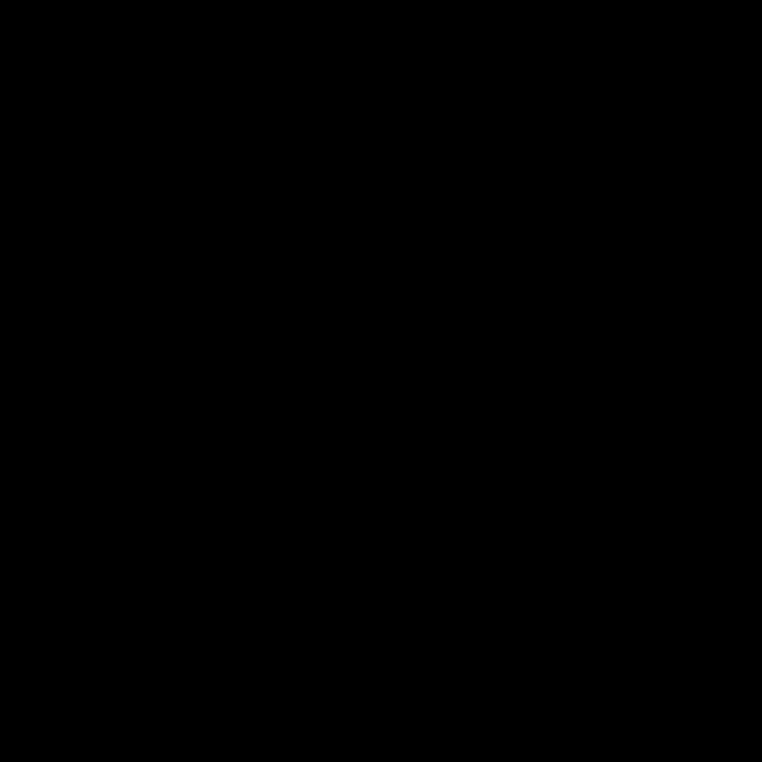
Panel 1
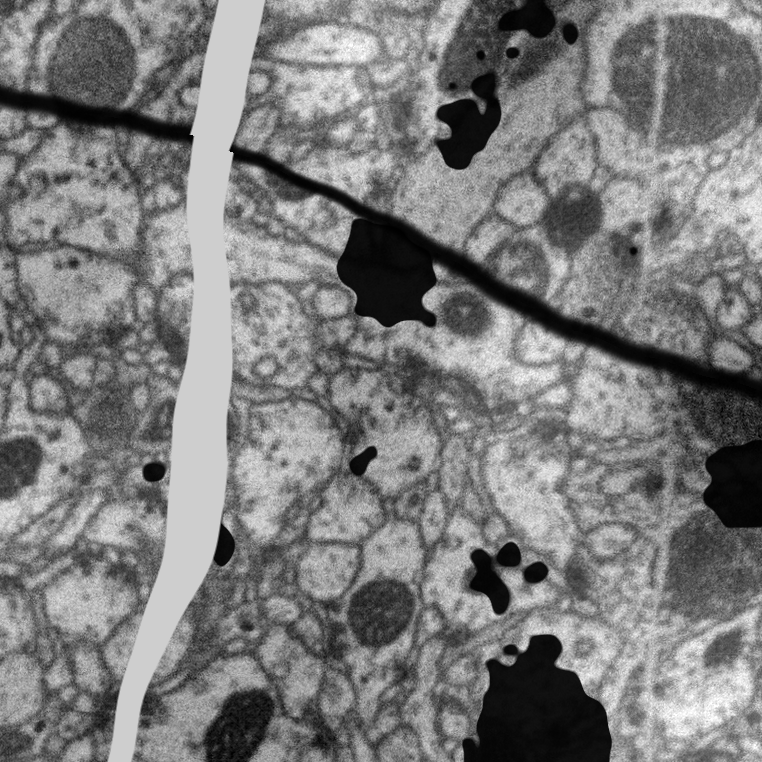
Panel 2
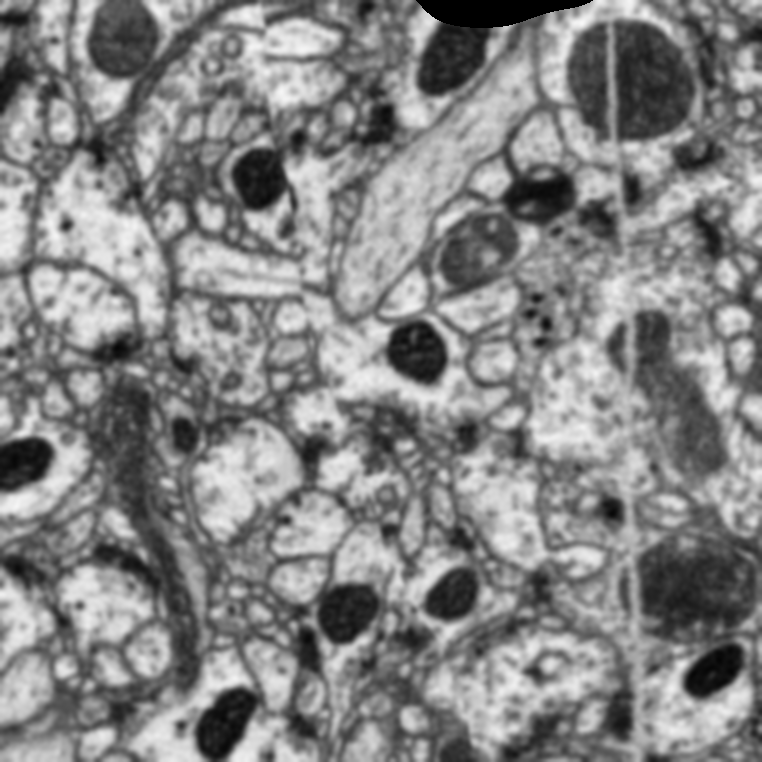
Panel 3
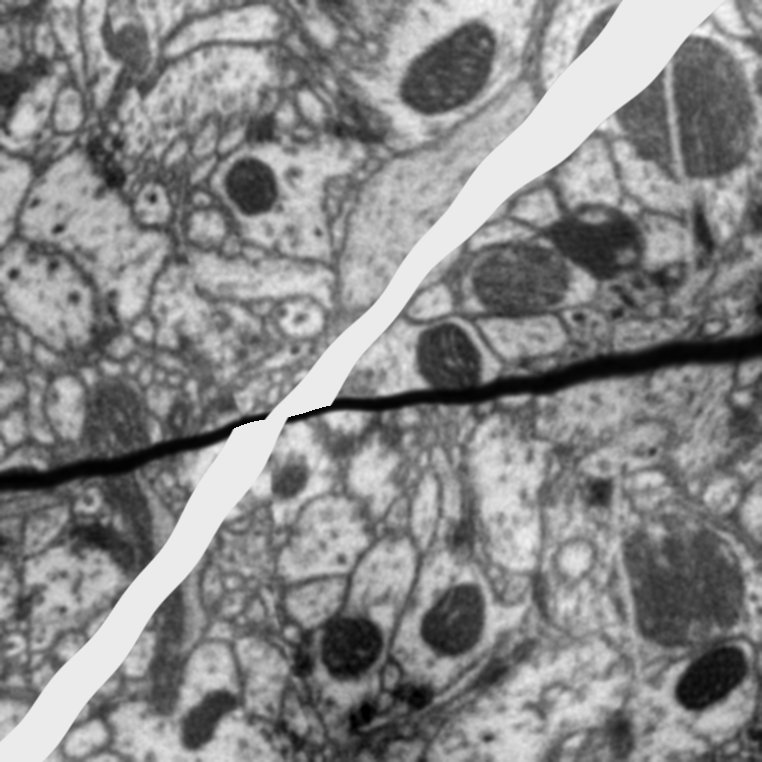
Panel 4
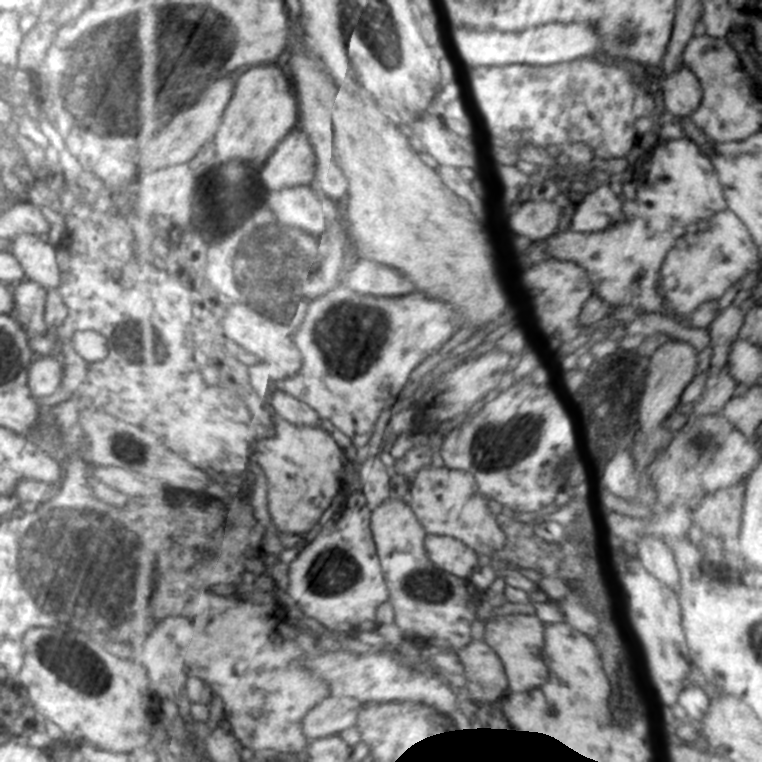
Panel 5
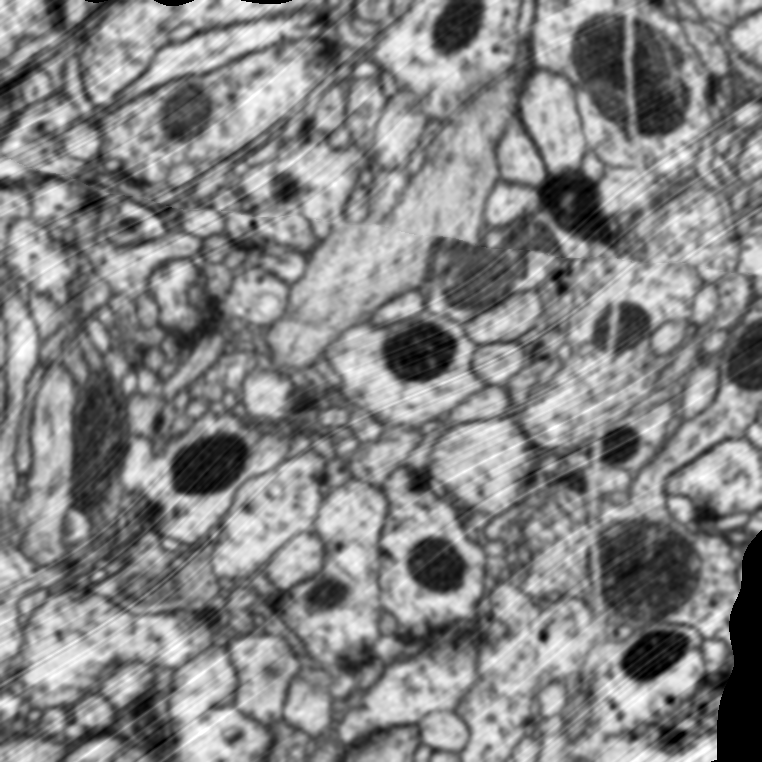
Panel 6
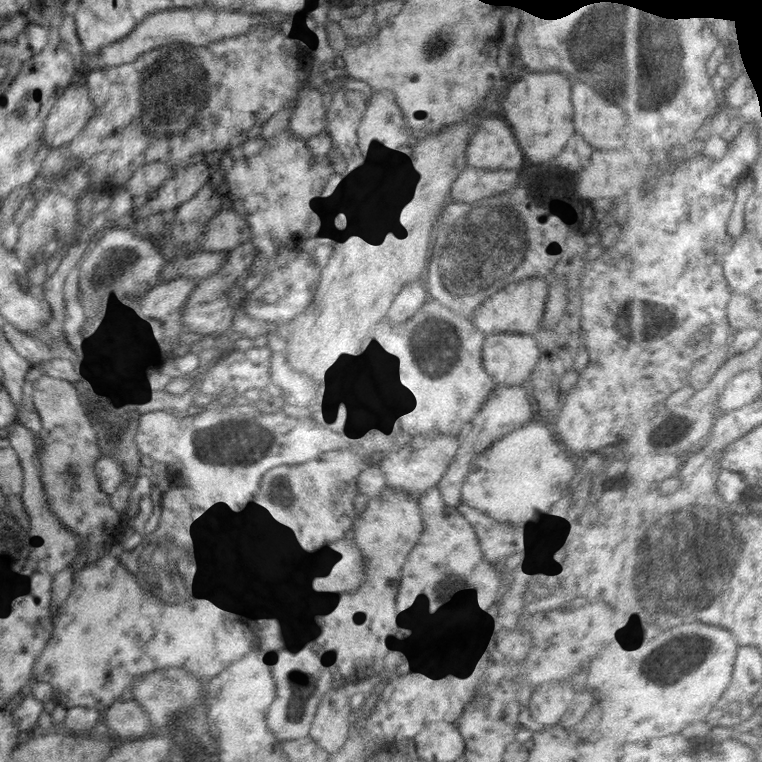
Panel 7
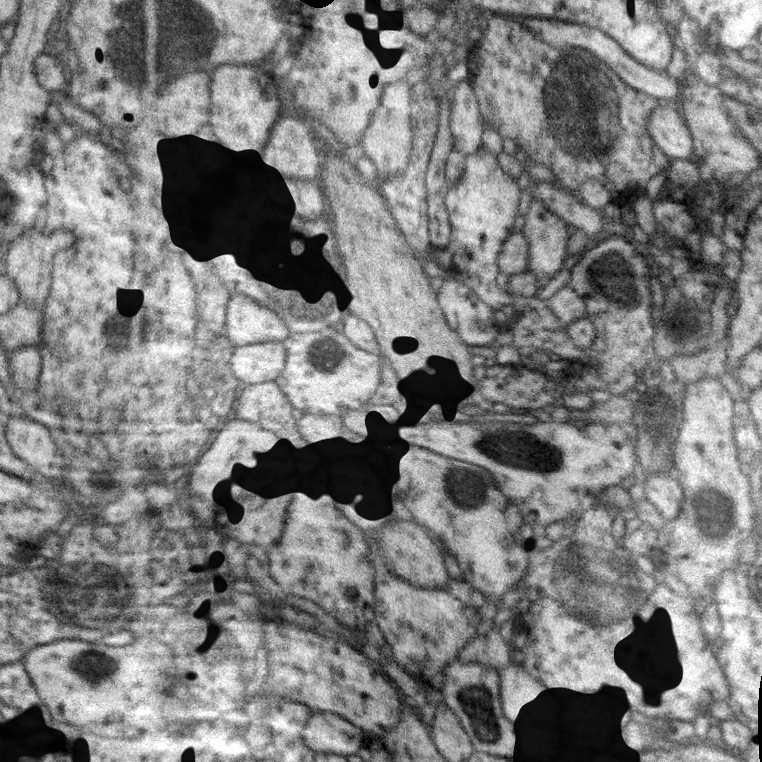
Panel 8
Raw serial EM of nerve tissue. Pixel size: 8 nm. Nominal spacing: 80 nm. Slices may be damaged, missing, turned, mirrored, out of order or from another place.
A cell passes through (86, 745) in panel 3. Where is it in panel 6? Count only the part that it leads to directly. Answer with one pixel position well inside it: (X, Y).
(92, 756)

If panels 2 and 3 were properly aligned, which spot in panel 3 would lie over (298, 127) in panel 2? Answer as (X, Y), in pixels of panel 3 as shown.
(279, 121)

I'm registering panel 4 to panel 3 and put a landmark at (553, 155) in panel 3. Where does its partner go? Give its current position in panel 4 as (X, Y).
(611, 195)

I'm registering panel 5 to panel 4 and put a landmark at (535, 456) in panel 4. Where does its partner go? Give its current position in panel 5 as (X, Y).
(277, 454)

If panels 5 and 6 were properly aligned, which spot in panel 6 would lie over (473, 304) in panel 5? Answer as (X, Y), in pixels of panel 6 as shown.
(316, 329)

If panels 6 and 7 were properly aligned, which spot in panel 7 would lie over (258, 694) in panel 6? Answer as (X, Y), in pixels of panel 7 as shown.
(290, 709)

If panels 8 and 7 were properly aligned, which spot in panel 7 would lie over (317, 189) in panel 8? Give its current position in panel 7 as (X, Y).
(459, 172)

